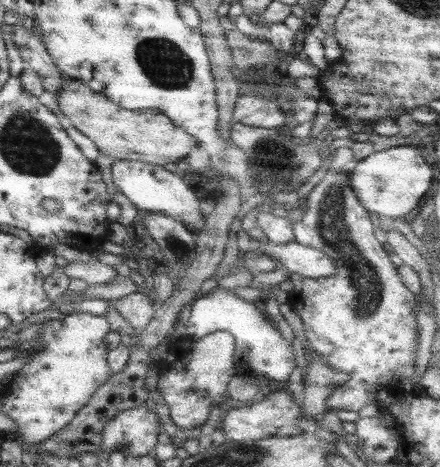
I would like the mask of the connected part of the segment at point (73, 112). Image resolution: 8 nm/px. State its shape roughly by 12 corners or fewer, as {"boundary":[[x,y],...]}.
{"boundary":[[76,81],[55,99],[114,160],[183,161],[194,139],[156,110],[124,110]]}

